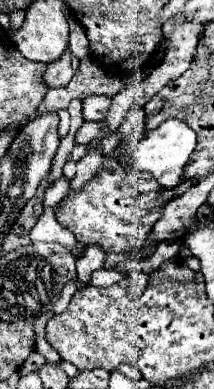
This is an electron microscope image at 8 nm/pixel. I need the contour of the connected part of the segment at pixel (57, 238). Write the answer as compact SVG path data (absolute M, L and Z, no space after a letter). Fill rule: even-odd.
M53 208L44 210L42 218L36 222L36 226L30 232L30 240L32 242L56 242L56 244L62 244L64 248L68 248L76 258L82 256L82 252L78 254L78 250L76 250L76 238L72 236L72 232L56 226Z

